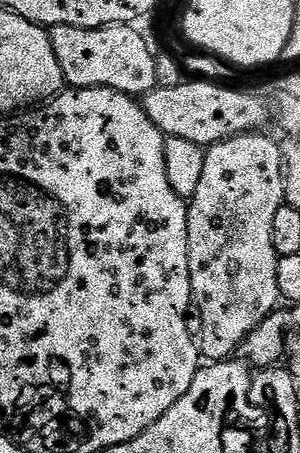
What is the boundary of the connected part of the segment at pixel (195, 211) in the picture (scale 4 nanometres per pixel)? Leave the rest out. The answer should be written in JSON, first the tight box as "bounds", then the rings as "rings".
{"bounds":[187,132,284,362],"rings":[[[252,132],[250,134],[236,134],[234,138],[227,138],[217,142],[214,146],[206,147],[205,169],[201,175],[201,185],[189,200],[187,208],[187,223],[189,224],[189,276],[191,277],[191,296],[194,309],[199,310],[199,326],[197,322],[197,338],[201,343],[201,354],[211,362],[221,362],[232,357],[231,354],[240,349],[243,341],[264,322],[270,314],[274,314],[281,299],[277,288],[277,264],[279,253],[273,248],[273,216],[277,216],[277,208],[284,206],[283,201],[283,161],[279,151],[279,142],[271,139],[267,132]]]}

